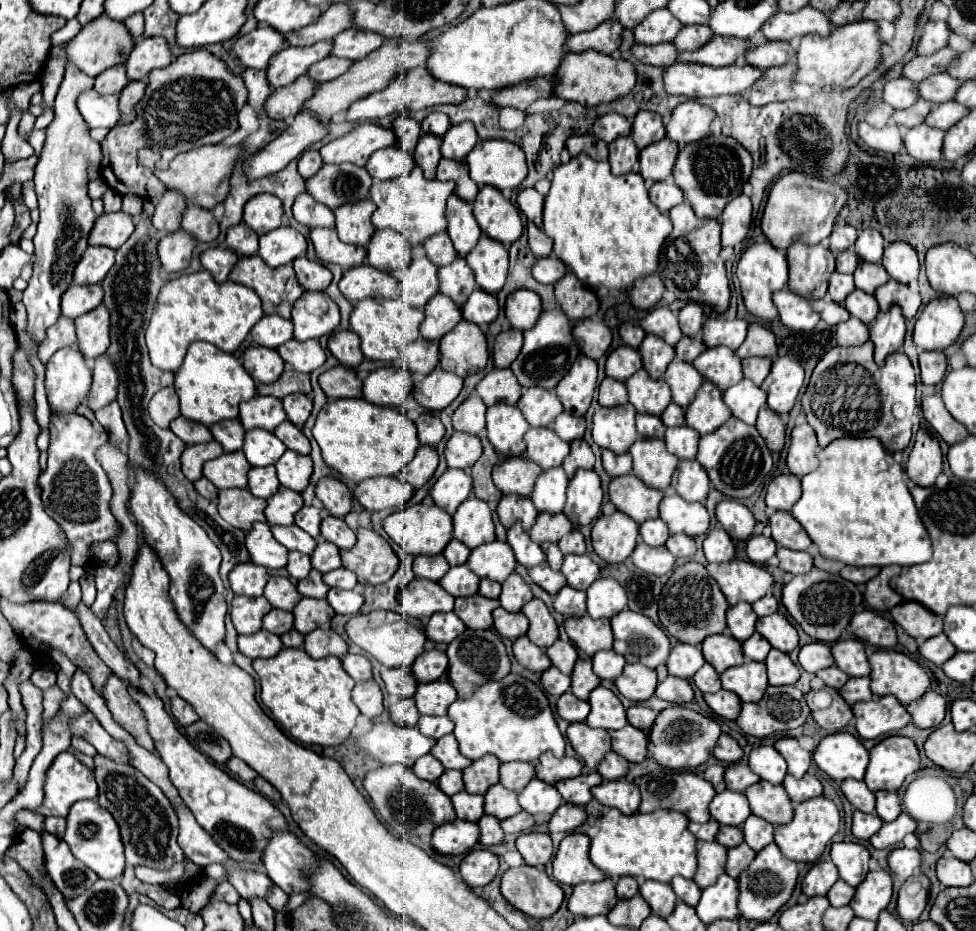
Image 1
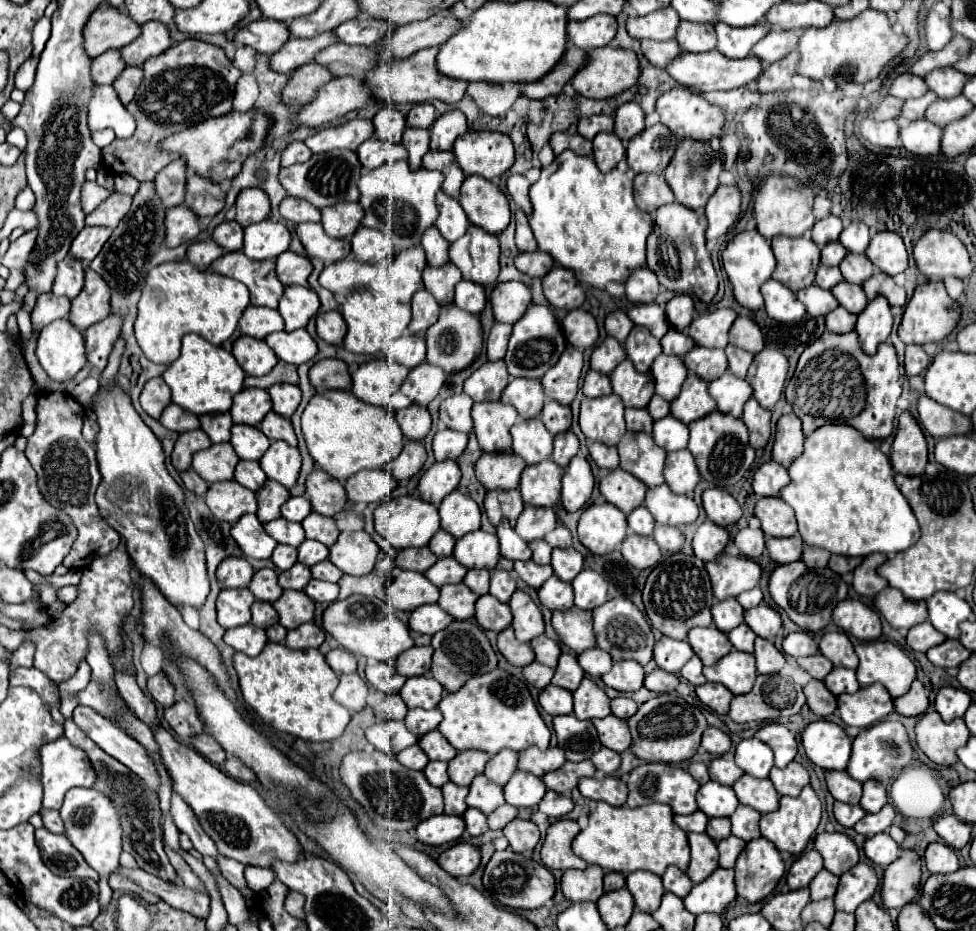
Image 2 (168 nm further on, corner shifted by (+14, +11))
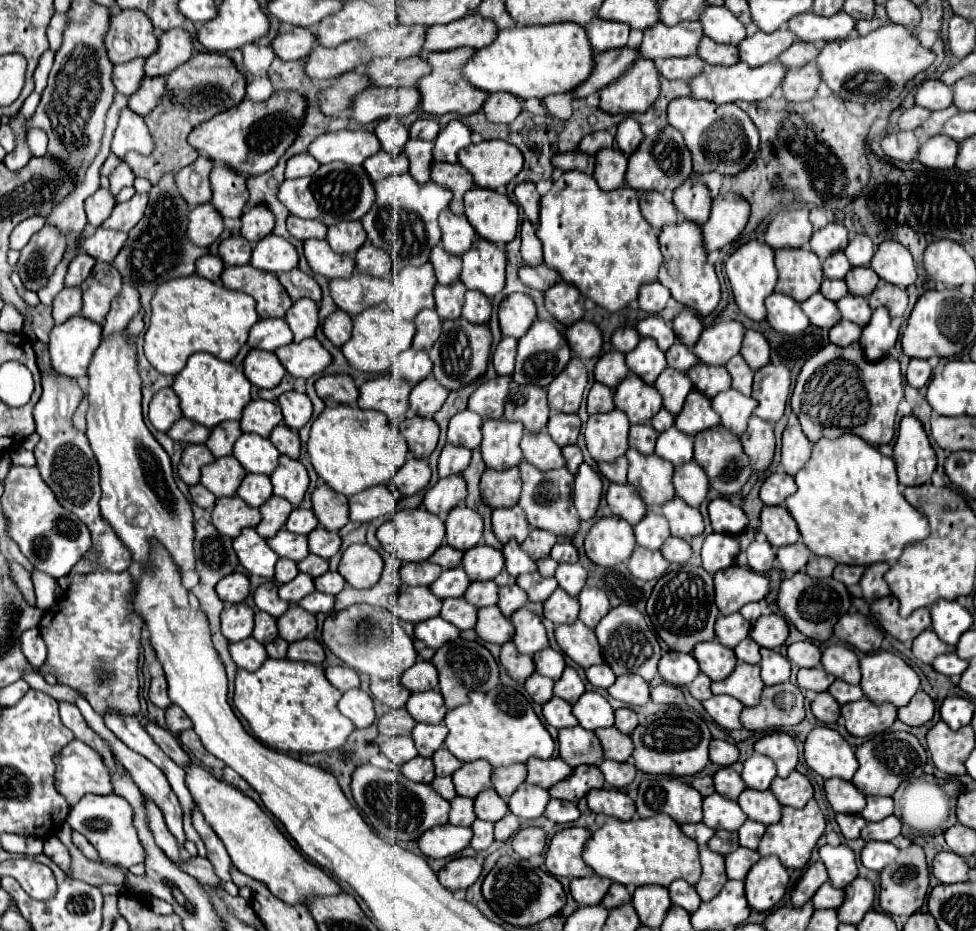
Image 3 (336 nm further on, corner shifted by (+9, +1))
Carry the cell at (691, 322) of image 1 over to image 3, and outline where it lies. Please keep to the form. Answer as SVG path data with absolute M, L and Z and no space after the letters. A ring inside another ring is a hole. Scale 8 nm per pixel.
M685 309L685 311L681 311L681 313L675 317L673 329L675 329L677 337L681 339L681 343L685 343L685 345L691 349L691 347L697 343L699 335L701 335L701 331L703 331L703 325L701 325L699 317L697 317L693 311Z

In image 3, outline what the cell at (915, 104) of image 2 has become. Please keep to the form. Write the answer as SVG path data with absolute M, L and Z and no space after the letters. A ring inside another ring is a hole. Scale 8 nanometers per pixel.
M951 105L951 107L947 107L947 109L941 109L941 111L931 113L931 117L929 117L929 119L923 123L923 127L921 127L923 135L925 135L925 137L933 137L933 135L941 133L941 129L943 129L945 121L947 121L947 119L951 119L953 115L957 115L957 113L959 113L959 109L957 109L955 105Z

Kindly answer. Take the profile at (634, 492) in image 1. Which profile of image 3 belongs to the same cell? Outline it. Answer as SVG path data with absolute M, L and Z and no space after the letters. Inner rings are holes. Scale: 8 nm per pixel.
M611 483L609 491L607 491L607 503L609 503L609 507L615 515L623 517L631 525L637 525L647 513L647 507L645 507L643 499L633 485Z

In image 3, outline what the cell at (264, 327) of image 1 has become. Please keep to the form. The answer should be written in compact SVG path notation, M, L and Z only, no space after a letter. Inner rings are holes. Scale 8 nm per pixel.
M259 319L249 333L249 345L253 349L275 351L281 345L289 345L293 341L293 333L285 319Z

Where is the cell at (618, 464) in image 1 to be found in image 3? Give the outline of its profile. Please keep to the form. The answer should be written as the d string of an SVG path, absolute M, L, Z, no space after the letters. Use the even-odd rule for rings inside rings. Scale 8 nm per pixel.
M621 456L619 459L611 461L611 463L603 463L603 461L601 461L601 463L599 463L599 471L601 471L610 482L623 485L623 483L627 483L628 466L629 463L626 456Z

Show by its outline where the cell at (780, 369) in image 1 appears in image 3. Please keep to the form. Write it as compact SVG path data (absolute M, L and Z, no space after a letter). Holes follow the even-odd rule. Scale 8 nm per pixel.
M765 365L754 375L751 397L759 403L753 415L777 423L783 417L789 397L791 375L785 365Z

